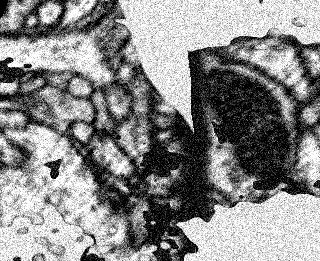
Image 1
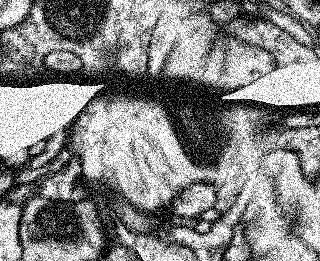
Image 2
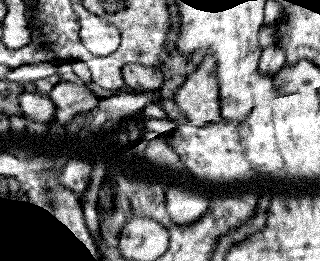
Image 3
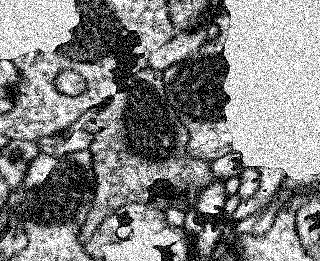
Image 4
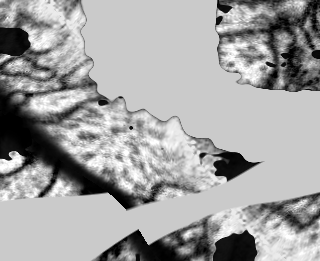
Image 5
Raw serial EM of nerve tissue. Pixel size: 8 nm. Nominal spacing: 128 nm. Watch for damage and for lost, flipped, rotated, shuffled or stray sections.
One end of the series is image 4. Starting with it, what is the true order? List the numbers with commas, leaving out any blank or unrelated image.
4, 2, 5, 3, 1

